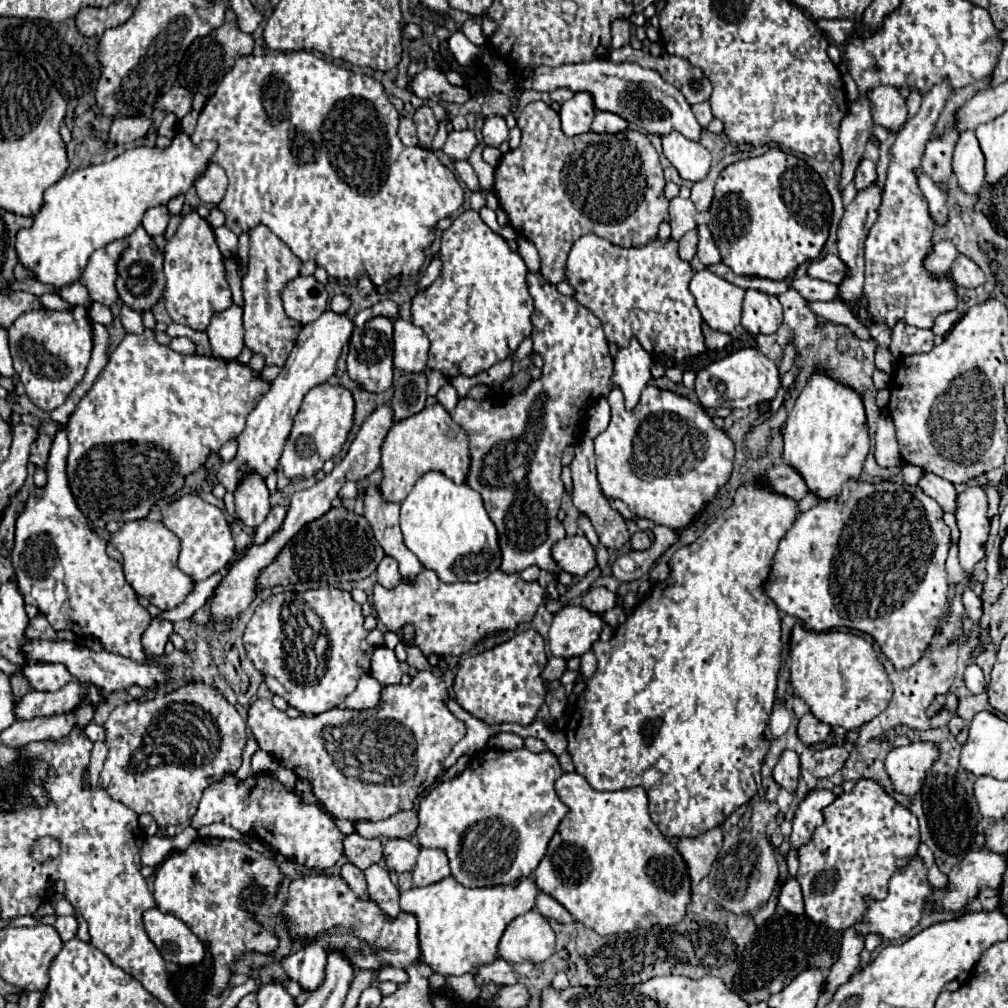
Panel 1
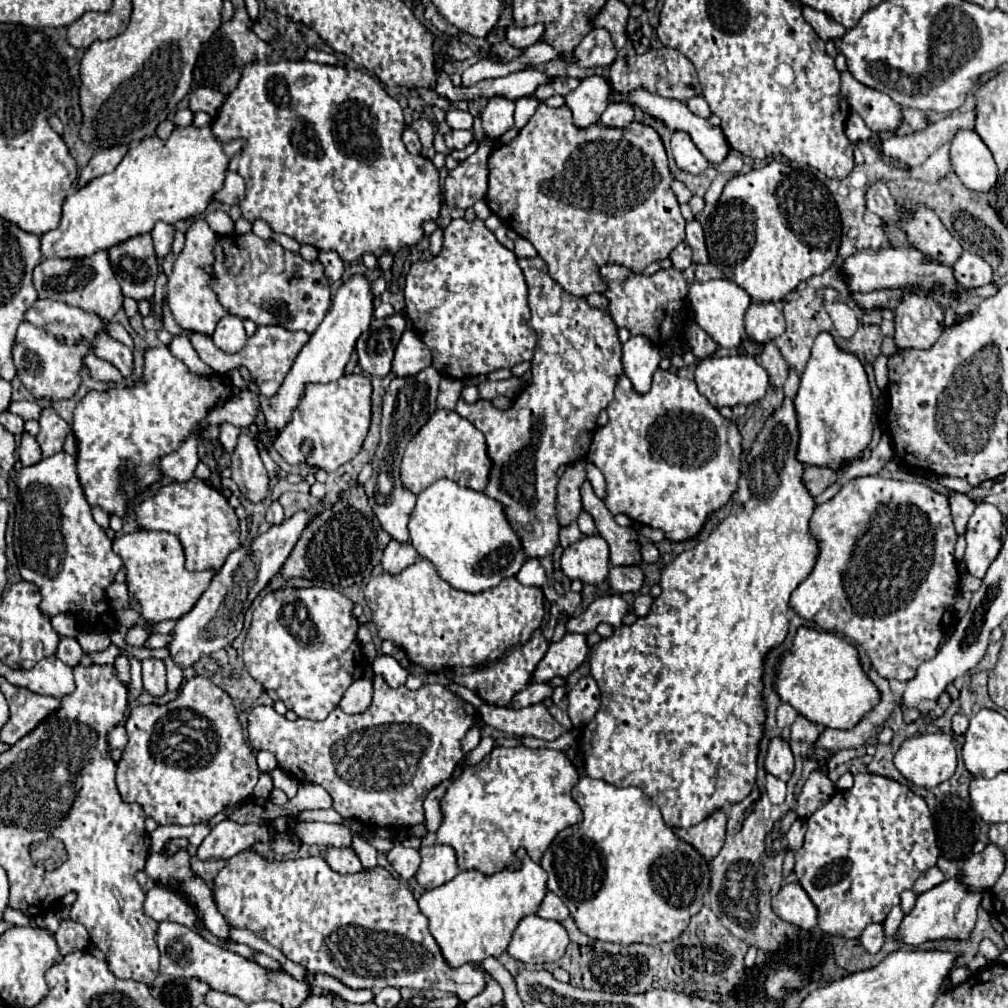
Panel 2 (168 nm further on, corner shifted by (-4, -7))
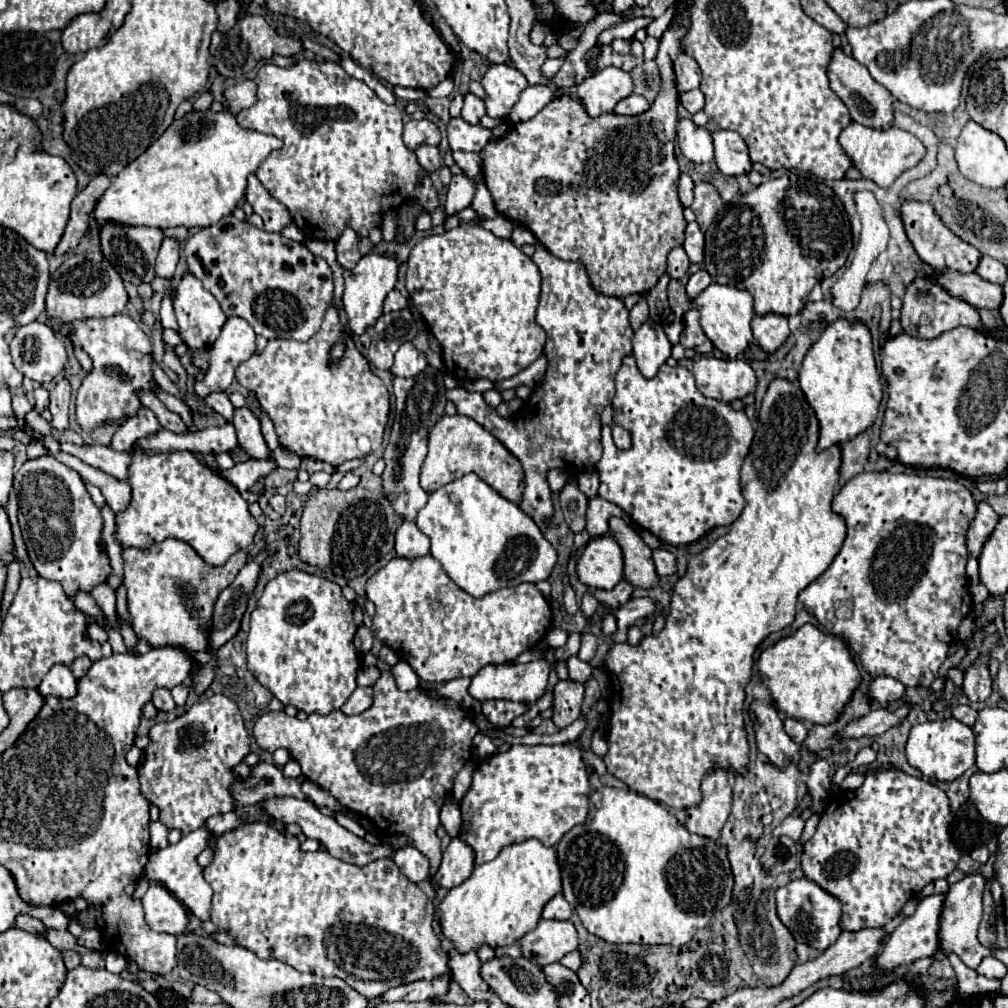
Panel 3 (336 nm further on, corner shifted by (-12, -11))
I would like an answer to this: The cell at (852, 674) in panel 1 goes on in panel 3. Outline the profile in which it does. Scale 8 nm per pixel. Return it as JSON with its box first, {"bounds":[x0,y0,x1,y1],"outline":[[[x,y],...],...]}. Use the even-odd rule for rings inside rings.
{"bounds":[758,623,860,723],"outline":[[[806,623],[802,625],[796,633],[780,639],[772,647],[764,649],[758,657],[758,673],[762,683],[770,689],[770,695],[774,699],[774,707],[784,713],[786,717],[798,719],[798,721],[808,721],[808,723],[832,723],[836,715],[844,709],[844,703],[852,697],[854,689],[860,683],[860,673],[850,657],[848,647],[844,645],[842,639],[834,635],[822,633],[818,627]]]}

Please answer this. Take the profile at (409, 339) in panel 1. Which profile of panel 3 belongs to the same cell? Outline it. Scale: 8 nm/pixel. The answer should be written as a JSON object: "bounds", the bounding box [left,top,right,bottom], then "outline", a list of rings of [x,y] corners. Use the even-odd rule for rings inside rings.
{"bounds":[390,343,428,377],"outline":[[[402,343],[394,355],[394,365],[390,371],[398,377],[416,377],[426,365],[428,363],[422,351],[418,351],[412,343]]]}

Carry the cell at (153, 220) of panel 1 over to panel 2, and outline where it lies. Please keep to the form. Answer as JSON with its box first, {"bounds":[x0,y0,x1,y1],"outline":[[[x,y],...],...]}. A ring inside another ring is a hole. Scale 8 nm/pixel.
{"bounds":[152,221,174,257],"outline":[[[158,221],[152,229],[152,239],[154,239],[154,249],[156,249],[156,255],[158,257],[166,257],[172,249],[172,237],[174,237],[174,227],[164,223],[164,221]]]}

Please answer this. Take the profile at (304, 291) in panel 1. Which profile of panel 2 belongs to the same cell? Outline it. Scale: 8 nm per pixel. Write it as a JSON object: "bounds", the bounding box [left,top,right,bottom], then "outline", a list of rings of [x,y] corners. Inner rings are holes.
{"bounds":[208,233,332,333],"outline":[[[230,233],[230,235],[218,237],[216,263],[214,267],[208,267],[208,271],[214,275],[212,287],[216,287],[218,299],[224,307],[228,307],[230,315],[236,315],[240,319],[250,319],[256,325],[282,325],[290,331],[314,333],[332,303],[330,285],[328,285],[328,279],[324,279],[324,269],[320,267],[320,263],[308,263],[300,255],[284,251],[272,239],[264,241],[256,237],[254,233],[248,233],[248,235]]]}

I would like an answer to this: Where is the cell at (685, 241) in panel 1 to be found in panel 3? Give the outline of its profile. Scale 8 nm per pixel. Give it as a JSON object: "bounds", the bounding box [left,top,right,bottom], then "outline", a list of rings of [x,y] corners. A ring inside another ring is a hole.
{"bounds":[666,247,690,279],"outline":[[[674,247],[670,253],[668,253],[668,267],[666,267],[666,275],[672,277],[672,279],[682,279],[688,271],[690,263],[688,263],[688,257],[684,255],[684,249],[682,247]]]}

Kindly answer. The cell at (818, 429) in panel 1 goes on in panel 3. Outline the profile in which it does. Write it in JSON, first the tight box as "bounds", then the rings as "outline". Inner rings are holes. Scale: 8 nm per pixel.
{"bounds":[798,317,882,451],"outline":[[[844,317],[830,323],[818,341],[808,349],[798,371],[798,381],[820,421],[818,451],[844,443],[852,439],[852,435],[866,431],[874,423],[882,399],[882,385],[868,327],[860,321],[852,323]]]}

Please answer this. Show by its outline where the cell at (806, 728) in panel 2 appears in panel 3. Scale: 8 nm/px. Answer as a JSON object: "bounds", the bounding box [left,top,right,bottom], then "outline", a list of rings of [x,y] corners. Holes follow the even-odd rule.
{"bounds":[782,717,808,743],"outline":[[[782,717],[782,723],[784,723],[784,731],[790,735],[792,741],[796,741],[796,743],[804,743],[808,729],[806,729],[806,725],[804,725],[802,721],[798,721],[798,719],[790,719],[790,717],[788,717],[788,719]]]}

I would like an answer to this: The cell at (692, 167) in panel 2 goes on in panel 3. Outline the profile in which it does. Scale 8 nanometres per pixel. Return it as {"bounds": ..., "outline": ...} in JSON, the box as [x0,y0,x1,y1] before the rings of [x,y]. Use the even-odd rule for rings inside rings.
{"bounds":[678,119,714,163],"outline":[[[692,119],[678,121],[678,145],[688,161],[694,163],[710,163],[714,159],[712,135],[692,123]]]}

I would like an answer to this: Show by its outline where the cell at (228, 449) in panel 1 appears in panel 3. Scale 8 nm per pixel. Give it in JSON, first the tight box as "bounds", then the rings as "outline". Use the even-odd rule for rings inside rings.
{"bounds":[206,391,234,421],"outline":[[[222,391],[210,393],[210,395],[206,395],[206,403],[208,403],[214,411],[218,411],[220,415],[224,415],[226,421],[232,421],[232,411],[234,411],[234,407],[232,407],[232,403],[230,403],[230,399],[228,399],[226,393],[222,393]]]}

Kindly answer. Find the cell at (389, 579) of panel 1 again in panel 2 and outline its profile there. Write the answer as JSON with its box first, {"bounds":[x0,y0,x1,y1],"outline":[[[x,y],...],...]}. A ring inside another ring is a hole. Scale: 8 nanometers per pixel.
{"bounds":[382,541,418,575],"outline":[[[390,541],[388,547],[384,549],[384,555],[382,555],[382,567],[384,567],[386,573],[398,575],[408,565],[412,565],[416,559],[418,559],[418,553],[416,553],[416,549],[410,543],[402,545],[402,543]]]}

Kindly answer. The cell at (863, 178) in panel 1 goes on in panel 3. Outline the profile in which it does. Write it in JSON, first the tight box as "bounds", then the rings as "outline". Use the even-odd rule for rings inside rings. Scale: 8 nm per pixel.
{"bounds":[900,201,982,273],"outline":[[[906,201],[900,207],[900,215],[904,219],[904,229],[908,233],[908,239],[912,241],[918,257],[926,265],[934,269],[950,269],[950,271],[960,271],[960,273],[972,273],[978,267],[982,253],[970,243],[964,243],[960,237],[956,237],[948,227],[944,227],[944,223],[940,223],[940,217],[936,215],[930,203]]]}

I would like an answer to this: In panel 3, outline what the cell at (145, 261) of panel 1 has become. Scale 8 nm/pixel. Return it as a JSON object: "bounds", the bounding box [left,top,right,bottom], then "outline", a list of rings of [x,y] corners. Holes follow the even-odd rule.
{"bounds":[100,221,164,285],"outline":[[[108,221],[100,227],[100,247],[102,247],[104,257],[110,261],[112,267],[118,269],[124,281],[130,281],[134,285],[140,285],[144,281],[152,283],[154,259],[158,255],[162,239],[164,235],[162,235],[162,229],[158,227],[130,227],[130,225],[122,225],[114,221]]]}

